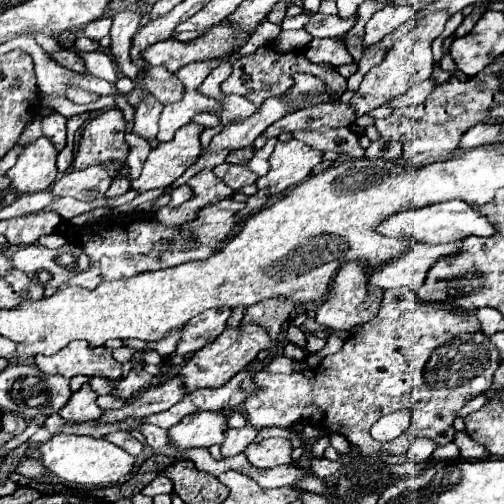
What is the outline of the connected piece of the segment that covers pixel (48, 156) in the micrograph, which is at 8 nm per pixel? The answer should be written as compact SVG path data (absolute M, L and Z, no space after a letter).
M38 138L30 142L24 152L18 156L18 162L6 172L6 178L12 180L12 186L20 194L32 194L46 190L56 180L56 156L50 140Z

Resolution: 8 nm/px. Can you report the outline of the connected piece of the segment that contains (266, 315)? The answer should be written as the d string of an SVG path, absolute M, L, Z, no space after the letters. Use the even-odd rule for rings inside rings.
M264 300L264 304L254 304L246 310L242 326L256 324L268 332L270 338L278 338L282 324L286 322L294 304L290 300Z

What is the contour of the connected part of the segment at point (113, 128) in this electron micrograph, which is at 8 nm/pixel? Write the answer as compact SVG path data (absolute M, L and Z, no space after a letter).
M110 108L92 118L80 136L78 152L72 160L72 168L82 170L92 164L108 160L120 160L124 164L128 144L124 140L124 120L120 108Z

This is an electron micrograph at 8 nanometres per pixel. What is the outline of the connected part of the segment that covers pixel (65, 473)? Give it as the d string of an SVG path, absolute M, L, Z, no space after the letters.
M56 434L50 440L42 442L38 446L38 452L42 456L44 468L48 468L54 476L74 482L74 484L90 484L90 486L106 486L122 480L134 464L134 456L118 448L116 444L110 444L104 438L94 436L78 436L78 434Z

